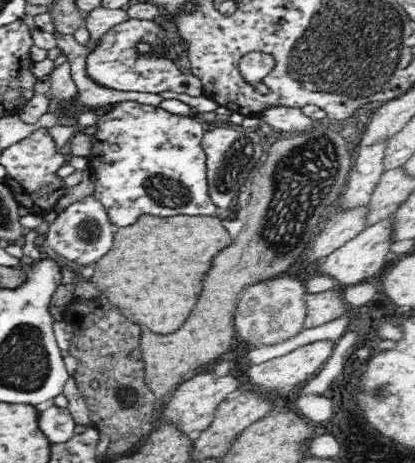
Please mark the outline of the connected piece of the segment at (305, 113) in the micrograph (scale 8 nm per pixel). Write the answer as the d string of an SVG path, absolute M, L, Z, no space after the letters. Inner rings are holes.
M307 104L301 108L291 106L269 106L261 110L257 116L274 129L274 132L301 133L310 131L313 119L319 120L326 116L319 106Z

